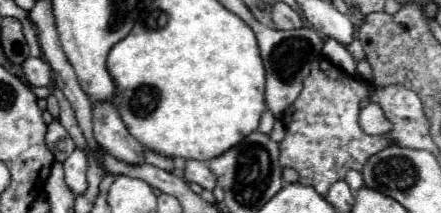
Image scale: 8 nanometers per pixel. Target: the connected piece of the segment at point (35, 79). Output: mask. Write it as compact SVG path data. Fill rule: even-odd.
M27 58L23 62L23 72L31 86L49 86L51 66L43 58Z

